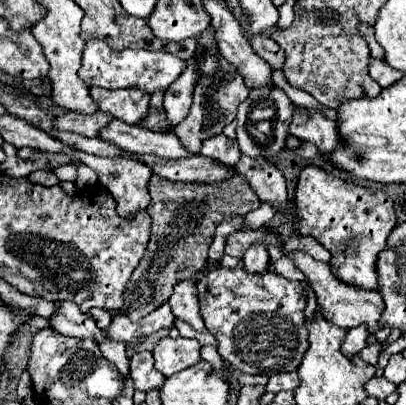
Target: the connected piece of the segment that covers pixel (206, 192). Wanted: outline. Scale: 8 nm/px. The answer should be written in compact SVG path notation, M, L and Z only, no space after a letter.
M152 175L148 191L152 201L146 211L152 217L152 237L140 265L126 283L122 307L122 315L128 315L132 323L166 303L176 283L190 279L204 267L214 231L222 221L228 221L234 215L242 217L260 207L260 199L252 187L248 187L248 181L242 175L210 185L172 183L168 179L160 179L160 175Z

